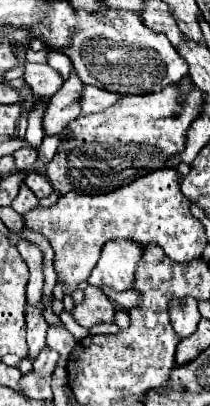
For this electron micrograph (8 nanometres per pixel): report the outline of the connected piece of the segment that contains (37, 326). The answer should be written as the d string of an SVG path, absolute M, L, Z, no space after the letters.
M42 303L28 307L26 305L26 323L28 323L28 357L36 359L46 347L46 331L48 323L42 315Z

